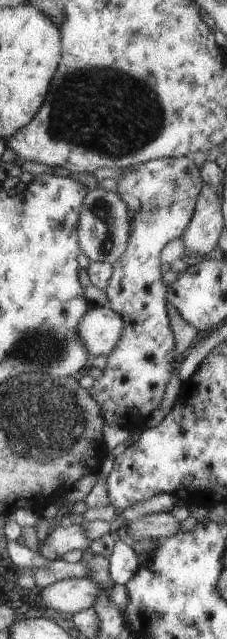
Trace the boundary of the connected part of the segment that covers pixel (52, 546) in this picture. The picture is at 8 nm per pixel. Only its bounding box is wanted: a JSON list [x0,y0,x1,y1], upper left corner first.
[37,520,90,561]

